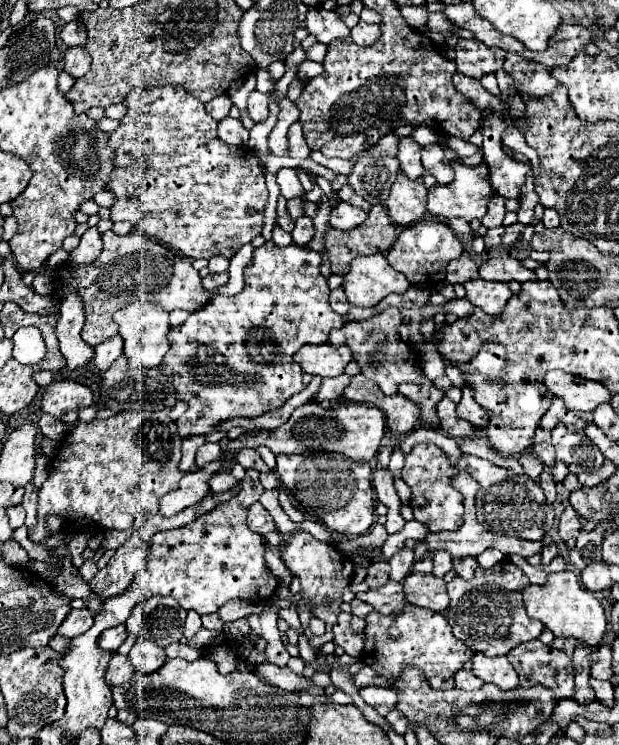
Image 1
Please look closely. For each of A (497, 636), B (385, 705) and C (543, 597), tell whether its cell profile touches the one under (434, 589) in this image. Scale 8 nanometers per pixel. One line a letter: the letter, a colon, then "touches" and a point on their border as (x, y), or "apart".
A: touches (448, 597)
B: apart
C: apart

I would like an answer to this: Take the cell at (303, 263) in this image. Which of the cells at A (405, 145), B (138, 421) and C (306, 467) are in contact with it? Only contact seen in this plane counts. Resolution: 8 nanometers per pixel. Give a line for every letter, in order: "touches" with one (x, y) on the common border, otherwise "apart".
A: apart
B: touches (177, 430)
C: apart

